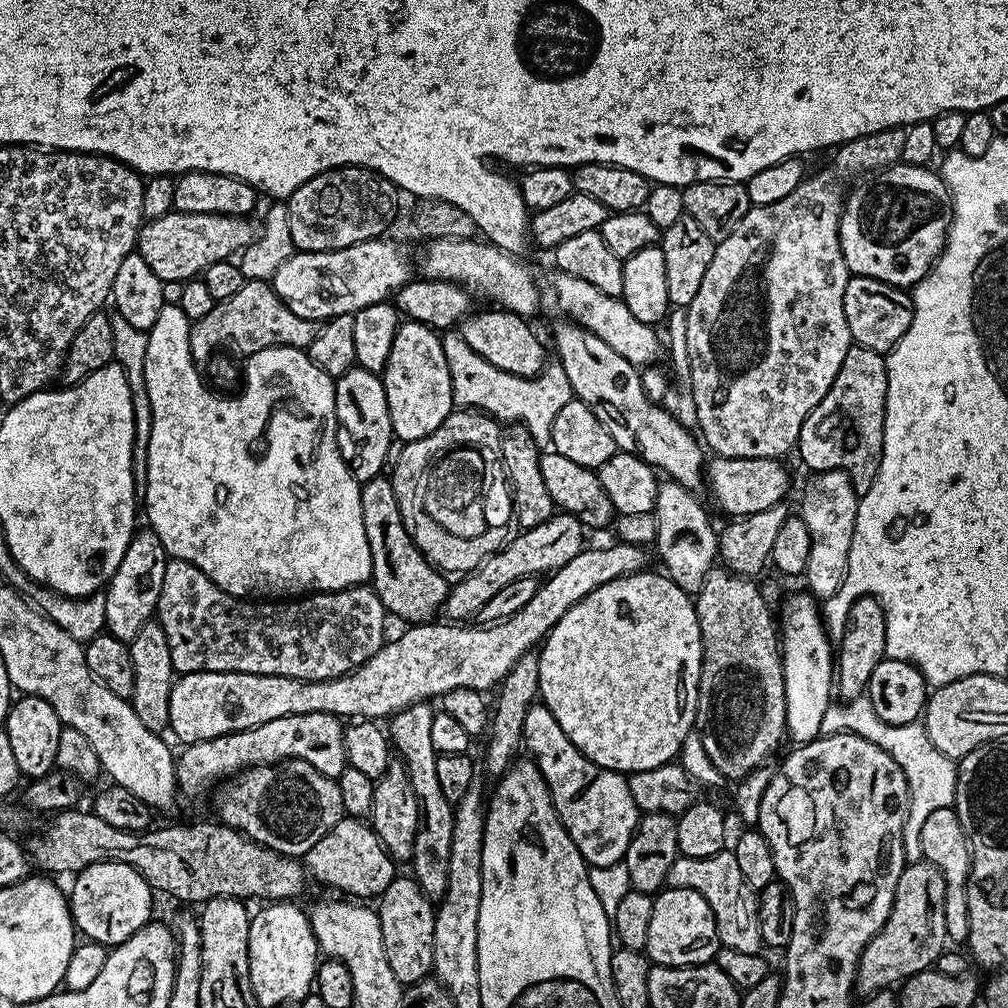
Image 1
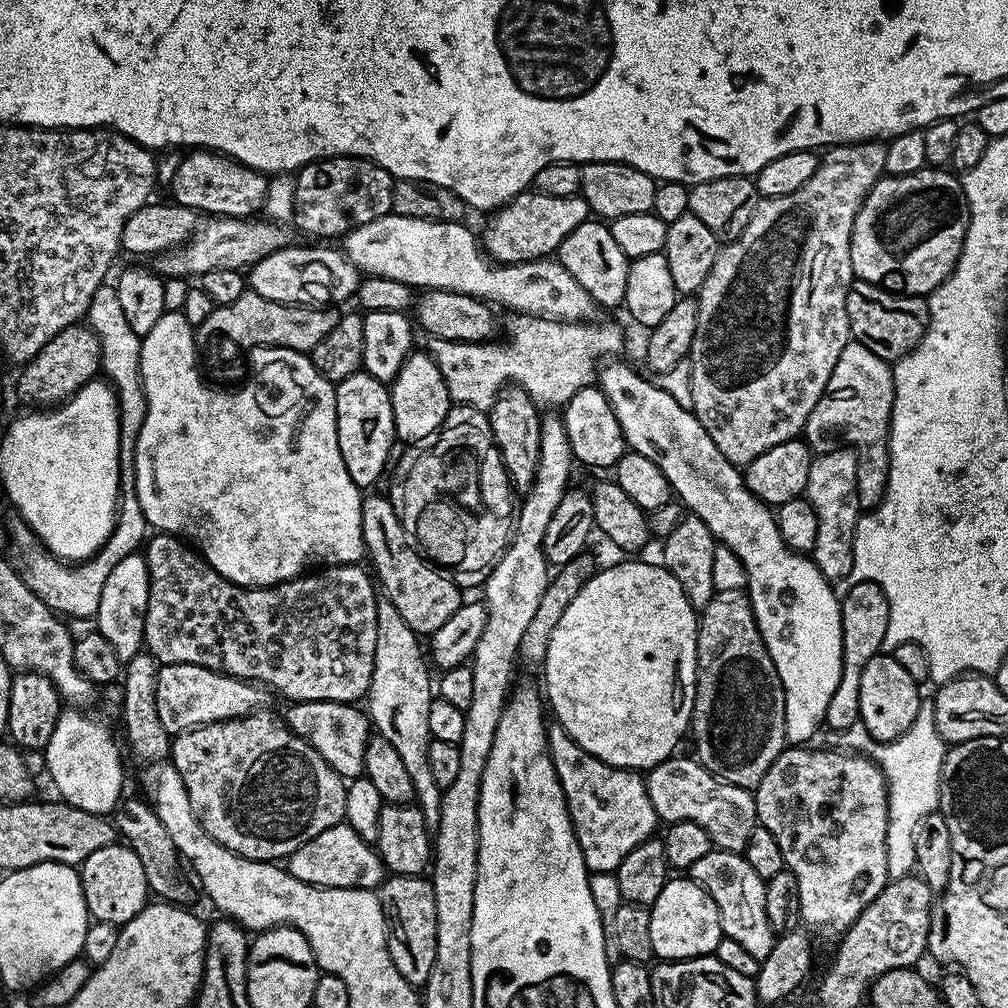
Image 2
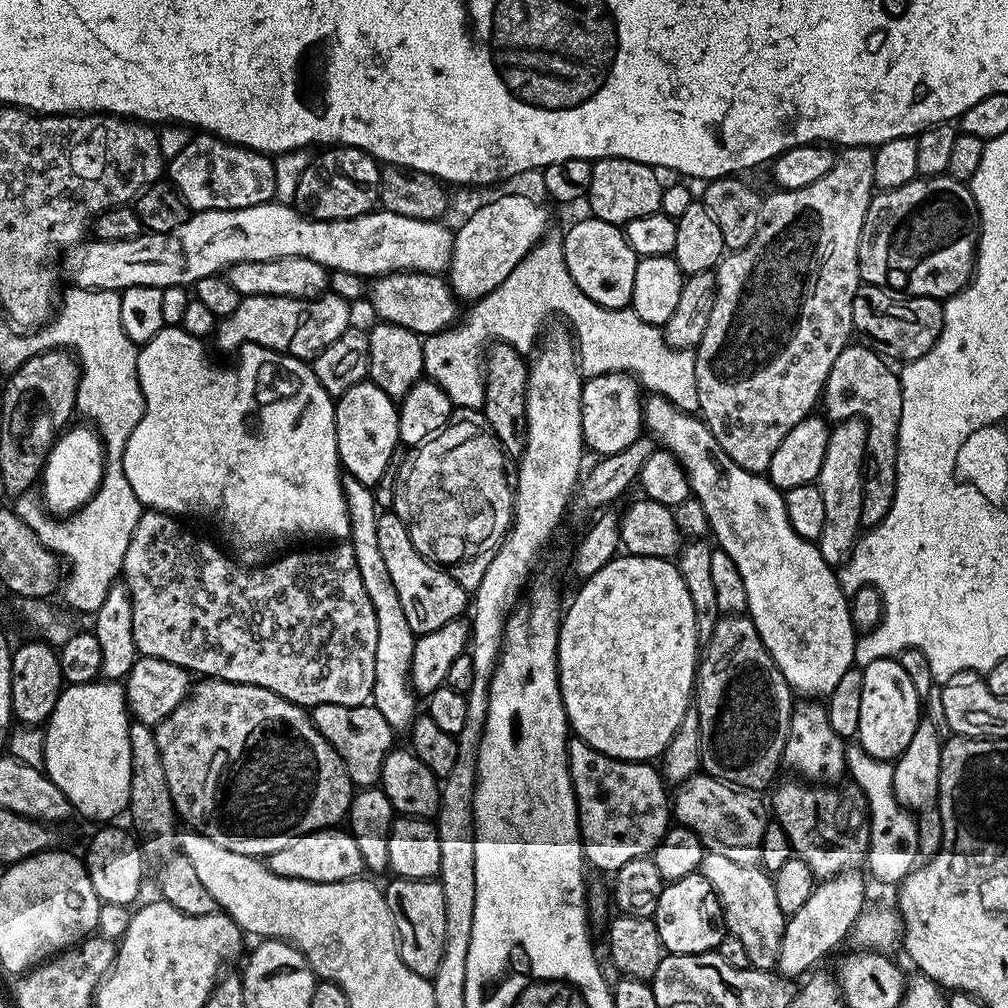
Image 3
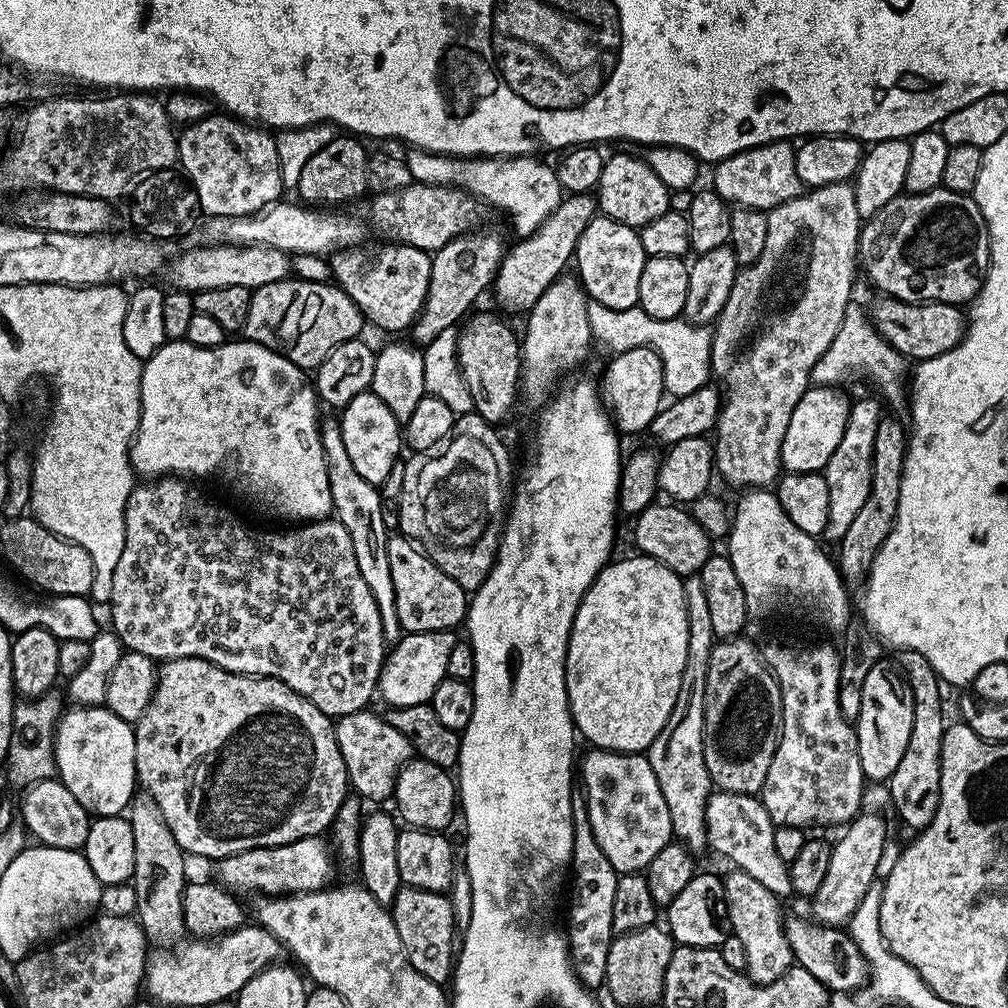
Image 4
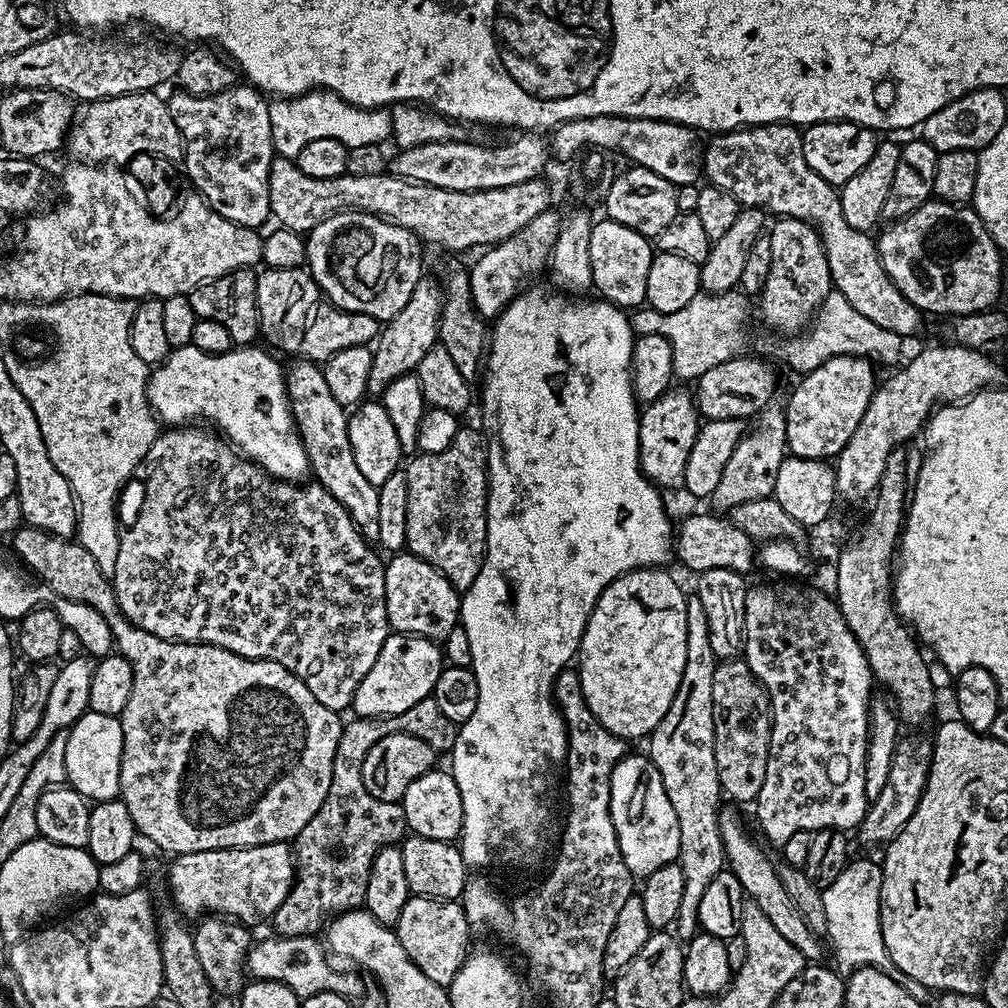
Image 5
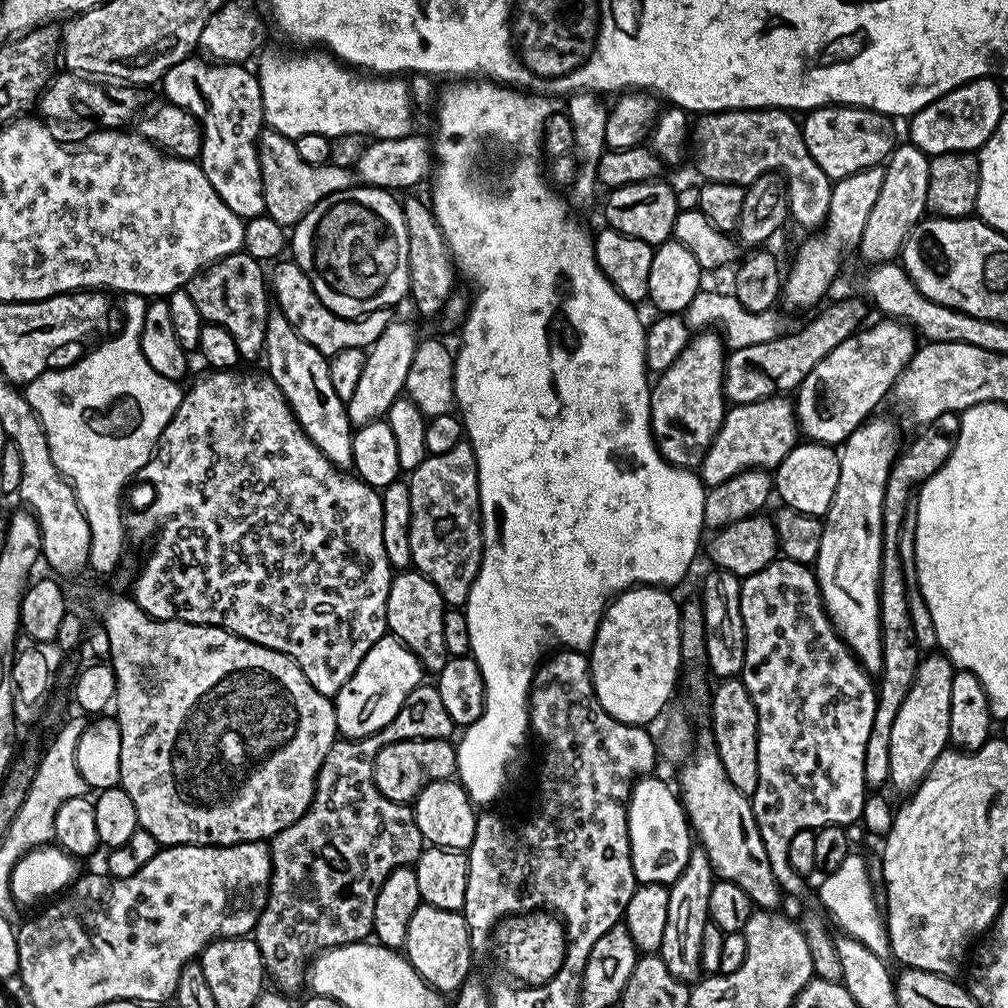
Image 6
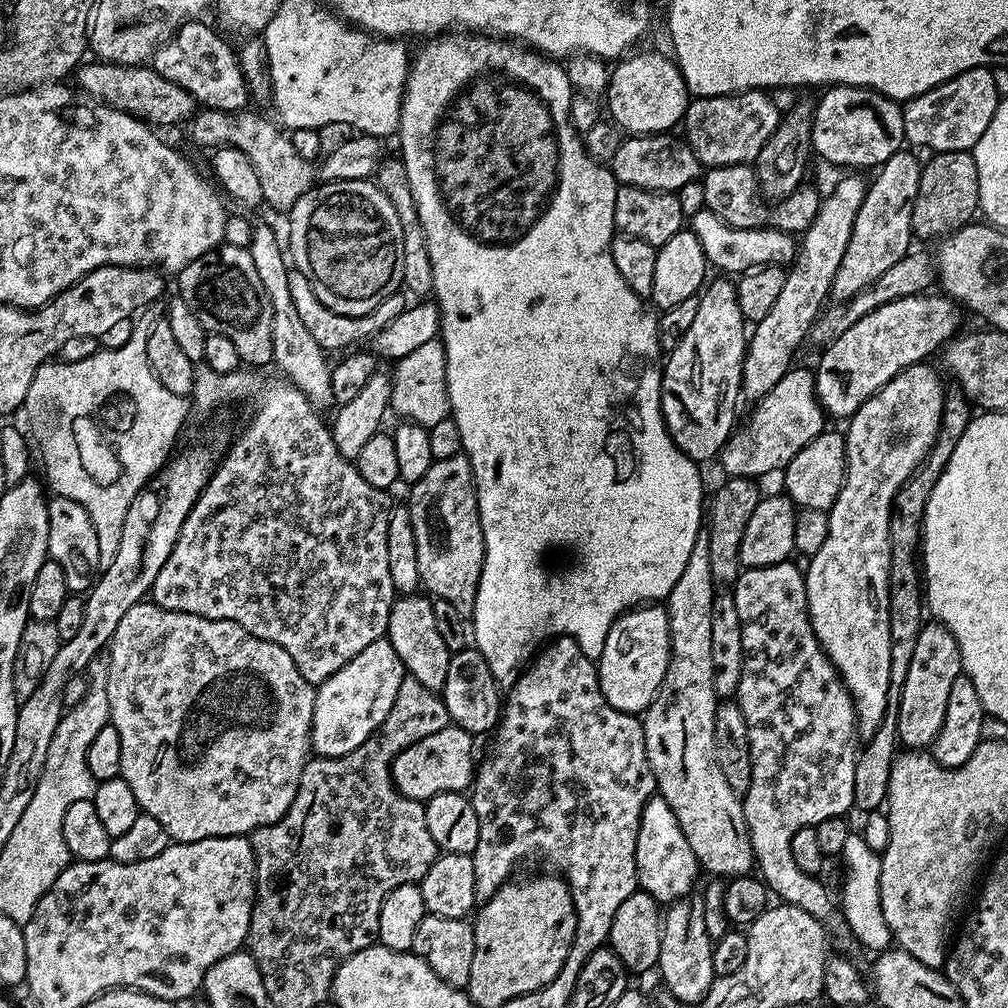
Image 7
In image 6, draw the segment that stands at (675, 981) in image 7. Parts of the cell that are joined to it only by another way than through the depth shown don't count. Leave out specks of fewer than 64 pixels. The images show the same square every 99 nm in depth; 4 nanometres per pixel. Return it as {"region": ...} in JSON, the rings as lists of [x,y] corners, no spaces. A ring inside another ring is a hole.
{"region":[[[696,846],[686,862],[686,870],[682,870],[680,877],[668,888],[670,914],[666,914],[666,931],[662,933],[662,946],[658,955],[666,962],[666,967],[670,969],[670,974],[674,974],[674,978],[685,982],[701,979],[702,934],[710,922],[710,890],[717,879],[710,866],[710,858],[704,853],[703,848]]]}

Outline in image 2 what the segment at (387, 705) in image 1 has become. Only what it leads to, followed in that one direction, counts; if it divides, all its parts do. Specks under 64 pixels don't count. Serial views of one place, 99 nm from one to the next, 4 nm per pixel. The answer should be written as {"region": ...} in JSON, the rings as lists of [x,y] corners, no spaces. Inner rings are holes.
{"region":[[[160,664],[160,672],[156,675],[156,705],[158,706],[158,718],[162,718],[162,726],[166,726],[166,730],[170,734],[189,732],[192,728],[201,728],[204,724],[213,724],[219,720],[238,720],[241,716],[251,716],[253,712],[265,707],[264,695],[266,695],[265,689],[255,682],[238,680],[235,676],[226,676],[222,672],[215,672],[209,668],[194,666],[193,664]]]}

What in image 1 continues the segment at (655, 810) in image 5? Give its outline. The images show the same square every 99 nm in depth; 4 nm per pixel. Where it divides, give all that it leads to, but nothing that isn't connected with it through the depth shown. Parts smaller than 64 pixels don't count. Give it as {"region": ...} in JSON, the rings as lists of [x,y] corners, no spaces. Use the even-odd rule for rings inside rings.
{"region":[[[542,702],[533,704],[532,709],[526,714],[522,744],[526,752],[528,748],[527,755],[538,766],[552,795],[554,810],[566,830],[566,834],[570,834],[574,846],[578,846],[584,863],[594,868],[621,863],[626,854],[626,846],[630,846],[630,838],[642,815],[640,807],[634,802],[634,794],[630,794],[628,776],[623,772],[600,768],[593,760],[586,758],[586,754],[582,754],[578,750],[578,746],[574,746],[574,742],[570,742],[570,738],[566,738],[562,726],[558,726],[554,714],[550,714],[550,710]]]}

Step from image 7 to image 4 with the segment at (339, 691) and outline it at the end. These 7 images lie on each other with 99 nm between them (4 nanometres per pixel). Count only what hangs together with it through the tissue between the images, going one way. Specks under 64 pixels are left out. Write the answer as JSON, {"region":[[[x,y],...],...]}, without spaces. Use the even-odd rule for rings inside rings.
{"region":[[[455,631],[447,632],[410,632],[401,635],[395,644],[391,645],[387,653],[384,666],[380,670],[380,682],[378,685],[379,699],[385,700],[385,705],[393,708],[405,708],[406,706],[418,706],[431,701],[434,690],[438,690],[438,682],[442,682],[448,675],[446,662],[450,662],[450,650],[458,643]]]}

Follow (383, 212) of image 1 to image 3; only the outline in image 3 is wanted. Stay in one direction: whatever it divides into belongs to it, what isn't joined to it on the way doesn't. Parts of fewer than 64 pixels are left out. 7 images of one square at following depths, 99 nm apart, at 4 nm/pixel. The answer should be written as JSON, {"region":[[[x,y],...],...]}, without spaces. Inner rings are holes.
{"region":[[[328,146],[321,152],[324,152],[321,156],[313,155],[308,167],[302,171],[302,176],[298,179],[295,207],[305,216],[311,216],[313,220],[349,220],[373,211],[380,199],[381,165],[378,161],[361,148]]]}

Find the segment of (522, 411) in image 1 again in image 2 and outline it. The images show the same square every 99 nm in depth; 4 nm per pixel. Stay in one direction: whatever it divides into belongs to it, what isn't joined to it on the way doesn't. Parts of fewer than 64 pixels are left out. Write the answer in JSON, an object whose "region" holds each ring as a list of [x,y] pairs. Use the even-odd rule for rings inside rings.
{"region":[[[523,314],[509,317],[508,341],[505,344],[431,341],[432,361],[438,366],[438,374],[442,374],[442,382],[446,382],[448,399],[453,405],[477,408],[487,413],[494,406],[496,395],[513,384],[525,388],[537,405],[563,406],[574,398],[574,394],[578,394],[578,390],[589,387],[597,379],[601,361],[615,357],[612,355],[624,348],[624,336],[616,324],[567,324],[564,320],[547,320]]]}

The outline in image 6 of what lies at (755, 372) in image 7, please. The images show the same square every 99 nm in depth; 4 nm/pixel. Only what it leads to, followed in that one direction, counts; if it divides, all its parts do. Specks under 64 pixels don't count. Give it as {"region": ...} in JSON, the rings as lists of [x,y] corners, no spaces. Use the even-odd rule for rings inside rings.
{"region":[[[883,167],[858,170],[846,178],[835,181],[830,194],[830,210],[826,221],[828,233],[825,236],[812,234],[796,254],[792,270],[782,280],[782,304],[788,308],[812,308],[828,292],[828,287],[836,280],[840,272],[840,252],[847,248],[855,249],[862,238],[862,229],[866,227],[866,218],[874,202],[878,199],[878,190],[882,190],[884,181]]]}

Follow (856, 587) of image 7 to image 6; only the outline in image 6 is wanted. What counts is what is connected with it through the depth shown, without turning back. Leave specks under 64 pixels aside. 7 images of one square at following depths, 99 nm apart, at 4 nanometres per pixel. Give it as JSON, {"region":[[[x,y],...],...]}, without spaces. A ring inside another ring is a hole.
{"region":[[[876,419],[865,420],[849,434],[839,449],[838,490],[834,490],[834,502],[830,502],[830,510],[822,518],[824,522],[822,547],[818,549],[818,558],[814,565],[820,596],[824,600],[824,607],[828,610],[828,617],[832,620],[836,633],[848,643],[848,648],[854,653],[858,663],[869,674],[878,674],[882,670],[880,637],[880,567],[884,549],[882,498],[886,494],[886,482],[892,465],[896,463],[898,453],[901,451],[895,426],[888,420]]]}

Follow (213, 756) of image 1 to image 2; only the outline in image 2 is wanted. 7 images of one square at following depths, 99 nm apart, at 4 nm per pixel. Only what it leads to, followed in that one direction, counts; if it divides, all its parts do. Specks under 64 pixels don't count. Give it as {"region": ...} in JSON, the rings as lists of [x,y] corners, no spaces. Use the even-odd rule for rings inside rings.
{"region":[[[302,700],[291,705],[286,723],[295,736],[301,736],[326,763],[351,782],[364,776],[366,746],[370,739],[370,721],[355,703],[339,704],[329,700]]]}

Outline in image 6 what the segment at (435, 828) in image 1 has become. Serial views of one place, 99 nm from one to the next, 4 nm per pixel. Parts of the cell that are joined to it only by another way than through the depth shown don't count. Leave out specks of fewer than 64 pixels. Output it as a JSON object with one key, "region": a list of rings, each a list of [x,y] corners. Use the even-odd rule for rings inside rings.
{"region":[[[275,306],[268,309],[266,342],[264,343],[262,360],[263,363],[268,363],[268,368],[266,368],[267,376],[275,382],[278,390],[282,390],[282,394],[294,414],[294,418],[300,423],[302,430],[310,438],[310,442],[314,442],[314,446],[318,446],[318,450],[322,450],[322,454],[336,468],[341,470],[351,469],[352,433],[354,429],[348,417],[346,401],[338,398],[334,385],[330,382],[329,357],[323,356],[314,346],[310,346],[310,342],[306,342],[306,338],[302,338],[298,334],[298,330],[294,330],[294,326],[290,326],[290,322],[286,322],[282,310]]]}

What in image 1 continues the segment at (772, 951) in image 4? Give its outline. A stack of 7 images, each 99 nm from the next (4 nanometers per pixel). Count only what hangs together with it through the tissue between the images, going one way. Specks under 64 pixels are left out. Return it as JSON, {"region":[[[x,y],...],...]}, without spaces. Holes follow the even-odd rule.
{"region":[[[730,850],[714,854],[710,858],[690,858],[677,856],[674,866],[670,866],[667,887],[689,888],[710,902],[714,910],[714,922],[718,926],[720,943],[730,950],[742,950],[746,954],[760,952],[764,948],[762,930],[758,930],[758,896],[742,878],[738,858]]]}

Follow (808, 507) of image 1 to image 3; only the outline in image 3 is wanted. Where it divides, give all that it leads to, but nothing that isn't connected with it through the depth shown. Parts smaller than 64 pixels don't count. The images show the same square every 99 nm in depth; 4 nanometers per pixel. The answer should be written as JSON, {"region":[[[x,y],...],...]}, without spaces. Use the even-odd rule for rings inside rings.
{"region":[[[848,418],[840,425],[833,427],[828,434],[826,442],[826,458],[822,458],[822,470],[818,487],[822,494],[822,502],[826,505],[826,522],[822,522],[822,534],[818,547],[822,558],[833,566],[843,566],[848,563],[852,549],[855,548],[858,537],[862,532],[860,519],[862,518],[862,502],[864,501],[864,466],[866,453],[864,447],[868,441],[868,426],[859,418]]]}

